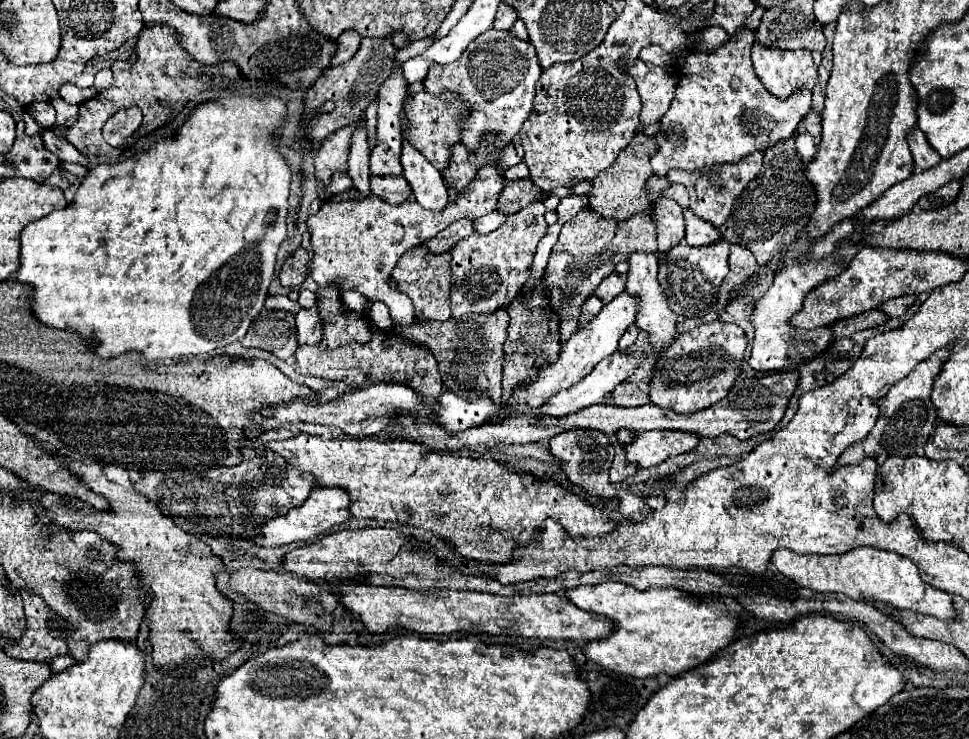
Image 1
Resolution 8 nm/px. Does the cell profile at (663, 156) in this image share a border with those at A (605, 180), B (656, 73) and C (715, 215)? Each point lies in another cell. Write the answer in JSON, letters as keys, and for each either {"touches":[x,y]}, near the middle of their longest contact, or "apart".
{"A":{"touches":[650,155]},"B":{"touches":[673,94]},"C":{"touches":[712,164]}}

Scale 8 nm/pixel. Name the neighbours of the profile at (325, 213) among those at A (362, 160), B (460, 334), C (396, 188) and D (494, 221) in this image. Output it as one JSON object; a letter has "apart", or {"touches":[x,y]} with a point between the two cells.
{"A":{"touches":[360,194]},"B":{"touches":[405,325]},"C":{"touches":[387,200]},"D":{"touches":[486,214]}}

